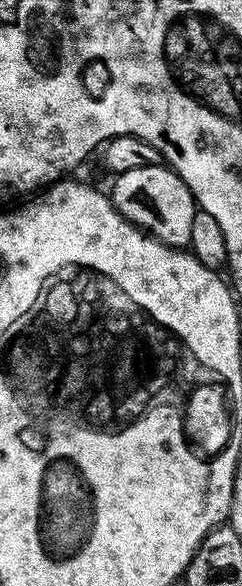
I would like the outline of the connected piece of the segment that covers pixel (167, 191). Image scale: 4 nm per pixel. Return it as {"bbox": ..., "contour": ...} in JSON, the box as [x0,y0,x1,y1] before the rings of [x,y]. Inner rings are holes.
{"bbox":[110,164,198,247],"contour":[[[156,164],[117,174],[114,181],[116,184],[110,190],[110,198],[124,219],[129,219],[135,227],[167,247],[188,247],[190,228],[198,208],[196,198],[176,171],[167,165]]]}

